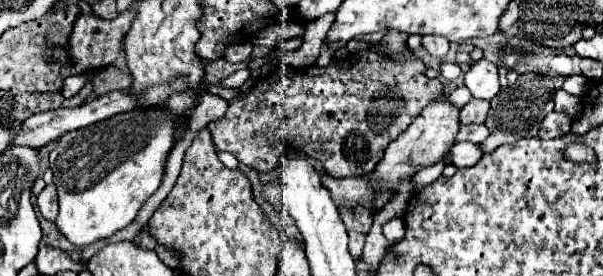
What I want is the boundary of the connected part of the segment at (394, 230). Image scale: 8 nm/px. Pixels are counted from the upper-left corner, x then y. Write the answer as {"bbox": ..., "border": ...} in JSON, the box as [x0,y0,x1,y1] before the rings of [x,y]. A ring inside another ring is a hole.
{"bbox":[382,218,404,244],"border":[[[392,218],[392,220],[388,220],[388,222],[382,226],[382,232],[384,232],[384,236],[386,236],[386,240],[388,240],[390,244],[402,240],[402,238],[404,238],[404,220],[402,220],[402,218]]]}

